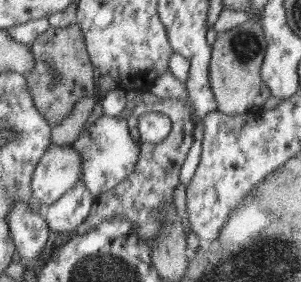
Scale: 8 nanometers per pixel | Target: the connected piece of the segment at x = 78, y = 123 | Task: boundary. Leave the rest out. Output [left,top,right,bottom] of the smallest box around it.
[51,97,96,145]

